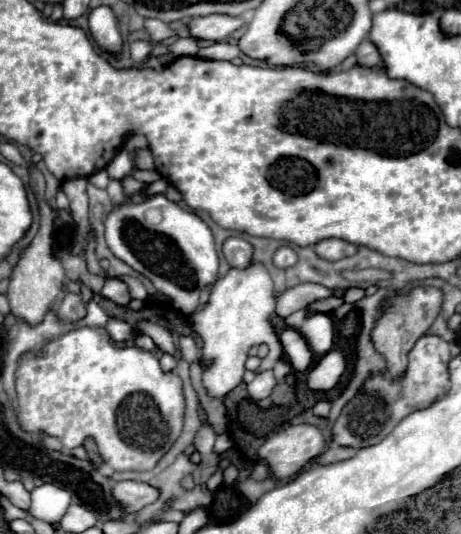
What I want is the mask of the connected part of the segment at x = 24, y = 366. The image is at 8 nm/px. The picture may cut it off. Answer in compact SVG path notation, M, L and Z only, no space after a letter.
M76 328L48 342L40 356L22 356L16 370L16 392L16 414L26 432L56 436L68 450L92 436L102 460L116 472L152 470L180 436L186 412L182 378L174 370L164 372L158 358L138 346L114 346L112 338L100 328Z

